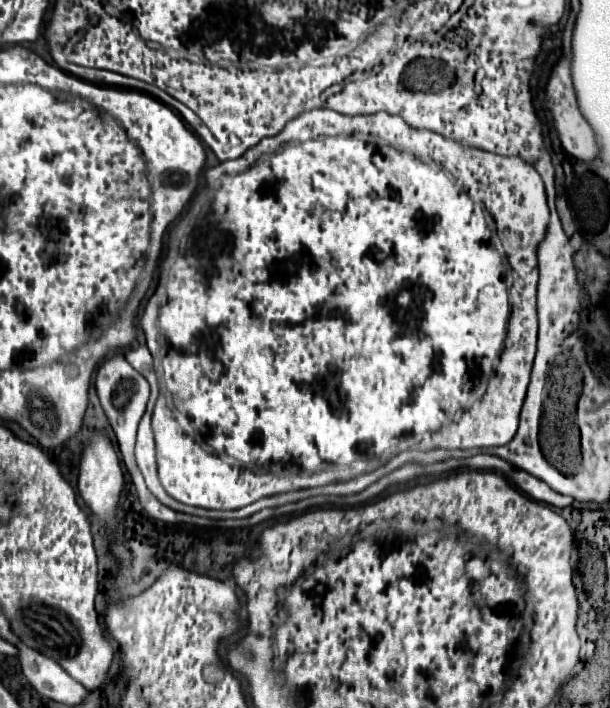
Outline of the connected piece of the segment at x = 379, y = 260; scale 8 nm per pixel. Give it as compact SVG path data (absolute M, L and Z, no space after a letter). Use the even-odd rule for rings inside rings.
M332 110L304 112L278 136L264 138L250 148L240 160L228 160L206 170L206 188L192 198L184 220L180 220L170 234L174 252L170 262L167 237L159 283L140 320L158 377L159 396L152 414L152 426L156 444L160 442L156 456L164 490L178 502L190 506L236 510L262 496L324 486L334 480L352 478L352 474L360 474L360 470L374 470L388 462L392 454L398 454L398 448L430 450L440 446L452 450L508 444L518 430L518 416L526 398L537 349L536 246L540 238L544 238L546 226L548 206L544 184L538 172L522 158L464 148L458 142L440 138L440 134L412 130L402 118L390 114L350 118ZM494 234L500 238L502 250L494 246ZM506 264L512 272L512 306L508 304L508 286L504 278ZM496 360L498 366L490 368L492 374L486 374L486 378L490 376L486 392L476 400L474 396L470 398L470 392L474 392L472 380L482 374L482 364L496 364ZM268 466L274 468L272 474L264 474Z

